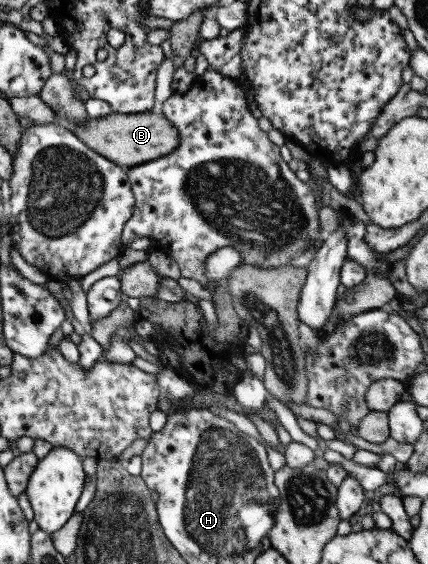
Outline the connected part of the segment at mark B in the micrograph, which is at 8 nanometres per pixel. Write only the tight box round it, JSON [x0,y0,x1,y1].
[71,111,180,168]

